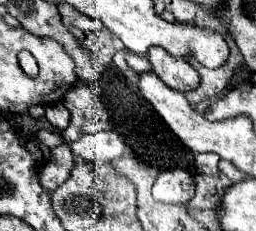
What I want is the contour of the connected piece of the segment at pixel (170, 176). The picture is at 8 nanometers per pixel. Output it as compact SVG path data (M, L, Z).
M184 169L162 171L152 187L152 195L162 203L182 203L186 205L194 195L194 177Z

